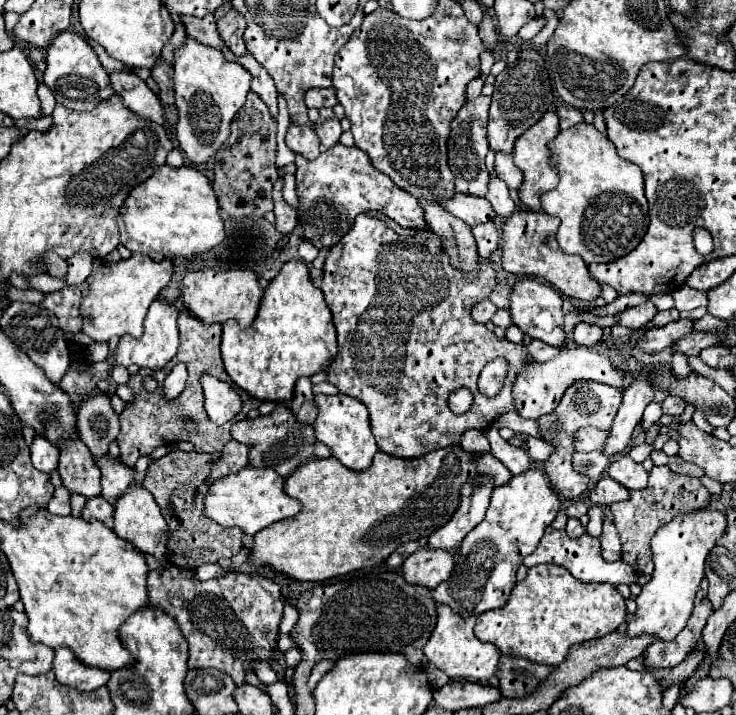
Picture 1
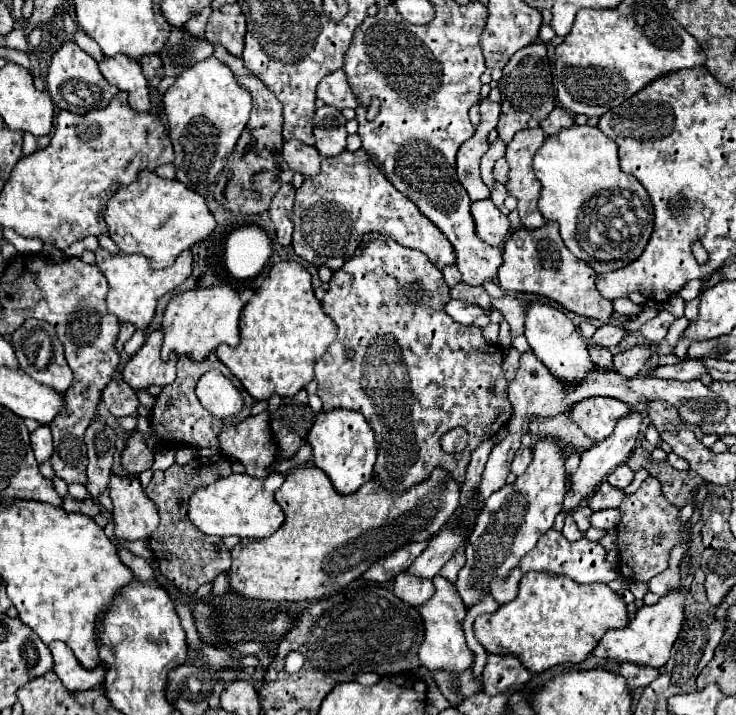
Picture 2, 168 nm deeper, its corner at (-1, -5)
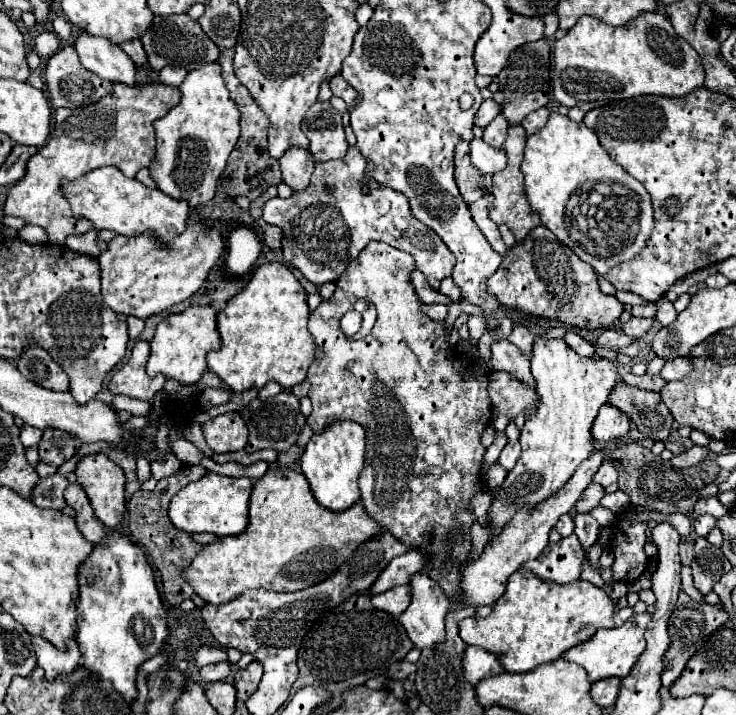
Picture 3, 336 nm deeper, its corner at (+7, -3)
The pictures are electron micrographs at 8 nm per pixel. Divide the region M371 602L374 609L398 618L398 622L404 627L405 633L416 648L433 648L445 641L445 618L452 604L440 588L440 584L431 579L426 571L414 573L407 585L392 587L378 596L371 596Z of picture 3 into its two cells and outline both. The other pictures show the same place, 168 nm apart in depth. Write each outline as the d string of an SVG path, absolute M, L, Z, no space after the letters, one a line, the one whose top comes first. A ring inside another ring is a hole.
M426 571L414 573L409 579L411 601L406 611L398 616L398 622L404 627L410 641L420 650L433 648L446 639L445 618L450 606L449 597L440 588L435 579L431 579Z
M400 585L388 589L388 591L371 596L372 607L380 612L389 613L392 617L400 614L408 608L411 601L410 585Z

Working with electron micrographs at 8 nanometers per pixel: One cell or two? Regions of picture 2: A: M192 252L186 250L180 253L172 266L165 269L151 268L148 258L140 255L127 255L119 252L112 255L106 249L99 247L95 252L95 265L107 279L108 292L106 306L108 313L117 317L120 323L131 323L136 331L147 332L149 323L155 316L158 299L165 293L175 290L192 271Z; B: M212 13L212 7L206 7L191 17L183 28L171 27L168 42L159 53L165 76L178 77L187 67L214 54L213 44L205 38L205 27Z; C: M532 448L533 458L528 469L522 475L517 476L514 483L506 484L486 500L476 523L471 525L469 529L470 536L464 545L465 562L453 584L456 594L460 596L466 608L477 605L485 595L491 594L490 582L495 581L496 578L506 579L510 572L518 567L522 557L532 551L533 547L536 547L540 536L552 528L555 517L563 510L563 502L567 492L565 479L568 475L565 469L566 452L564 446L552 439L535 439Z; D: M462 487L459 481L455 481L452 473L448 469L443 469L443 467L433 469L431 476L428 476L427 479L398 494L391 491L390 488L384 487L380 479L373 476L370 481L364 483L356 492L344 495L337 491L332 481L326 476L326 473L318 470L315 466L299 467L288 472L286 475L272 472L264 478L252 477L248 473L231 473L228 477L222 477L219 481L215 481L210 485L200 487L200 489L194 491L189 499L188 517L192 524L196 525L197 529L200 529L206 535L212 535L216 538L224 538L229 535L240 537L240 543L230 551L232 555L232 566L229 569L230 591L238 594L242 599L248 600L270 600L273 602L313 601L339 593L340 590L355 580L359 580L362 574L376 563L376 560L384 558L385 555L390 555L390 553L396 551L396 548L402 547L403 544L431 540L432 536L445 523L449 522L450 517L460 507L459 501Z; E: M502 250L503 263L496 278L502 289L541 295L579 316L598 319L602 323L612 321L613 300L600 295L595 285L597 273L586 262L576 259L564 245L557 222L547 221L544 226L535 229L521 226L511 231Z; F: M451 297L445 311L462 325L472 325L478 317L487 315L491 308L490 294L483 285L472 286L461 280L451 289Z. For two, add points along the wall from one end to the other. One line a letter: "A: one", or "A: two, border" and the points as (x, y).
A: one
B: two, border (183, 27), (192, 36), (204, 38)
C: one
D: two, border (285, 475), (273, 494), (285, 517), (282, 524), (270, 536), (240, 539)
E: one
F: two, border (452, 298), (459, 298), (466, 302), (478, 304), (487, 311)

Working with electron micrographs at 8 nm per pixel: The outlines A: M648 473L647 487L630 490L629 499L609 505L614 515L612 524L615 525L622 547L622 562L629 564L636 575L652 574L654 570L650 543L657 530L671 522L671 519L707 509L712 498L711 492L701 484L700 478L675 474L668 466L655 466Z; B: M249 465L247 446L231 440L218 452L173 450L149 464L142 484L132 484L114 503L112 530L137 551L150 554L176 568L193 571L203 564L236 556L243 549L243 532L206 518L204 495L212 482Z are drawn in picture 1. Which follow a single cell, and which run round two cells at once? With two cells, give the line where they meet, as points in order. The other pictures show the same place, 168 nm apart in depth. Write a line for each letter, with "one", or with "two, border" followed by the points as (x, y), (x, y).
A: one
B: two, border (141, 485), (151, 494), (166, 522), (167, 536), (165, 545), (167, 561)

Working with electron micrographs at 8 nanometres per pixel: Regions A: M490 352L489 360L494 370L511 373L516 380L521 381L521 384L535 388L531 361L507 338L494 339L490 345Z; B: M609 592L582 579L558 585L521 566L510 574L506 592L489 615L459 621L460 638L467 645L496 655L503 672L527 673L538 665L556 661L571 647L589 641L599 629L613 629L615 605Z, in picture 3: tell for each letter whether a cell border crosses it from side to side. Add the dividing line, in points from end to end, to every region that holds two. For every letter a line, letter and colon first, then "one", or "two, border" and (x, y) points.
A: one
B: one

